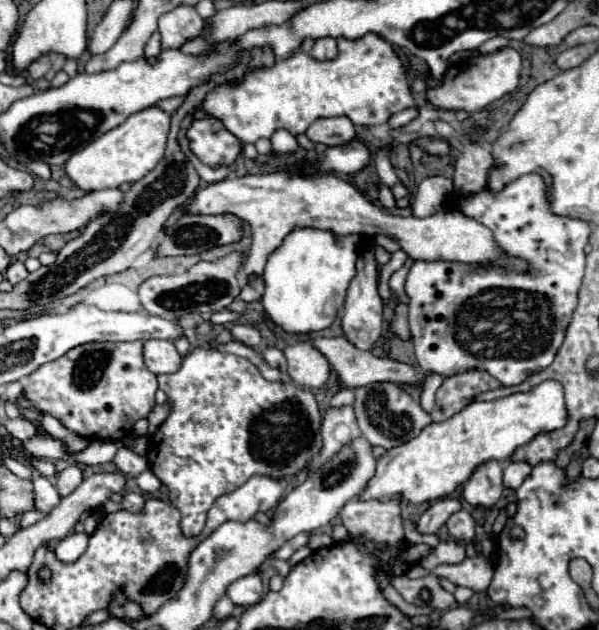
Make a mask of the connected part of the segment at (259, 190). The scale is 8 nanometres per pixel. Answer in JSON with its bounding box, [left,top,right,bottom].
[186,173,530,275]

